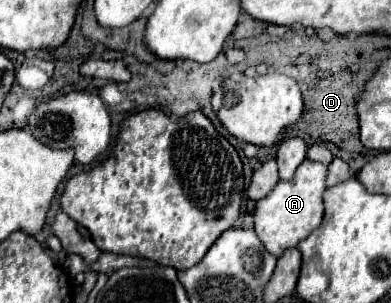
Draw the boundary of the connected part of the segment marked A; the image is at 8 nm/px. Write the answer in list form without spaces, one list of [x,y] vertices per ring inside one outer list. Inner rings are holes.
[[[302,162],[302,166],[296,170],[294,180],[290,182],[278,182],[278,186],[270,192],[270,196],[262,198],[262,202],[256,202],[254,210],[254,230],[264,244],[264,248],[280,258],[288,248],[294,248],[300,240],[304,240],[310,232],[314,232],[324,218],[324,202],[322,196],[326,192],[326,176],[328,168],[318,162]]]

